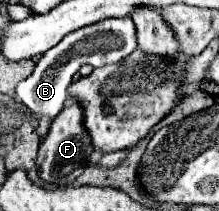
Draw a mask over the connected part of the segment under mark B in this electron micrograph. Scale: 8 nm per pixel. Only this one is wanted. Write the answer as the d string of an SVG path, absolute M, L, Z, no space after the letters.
M130 17L106 19L102 23L82 27L66 35L56 47L40 55L32 75L28 75L16 85L16 95L30 109L34 123L40 123L46 119L46 125L50 127L50 123L58 117L58 113L66 103L66 89L72 83L74 73L78 73L82 65L90 63L92 67L104 67L108 63L118 63L124 57L128 57L134 49L136 49L136 29Z

